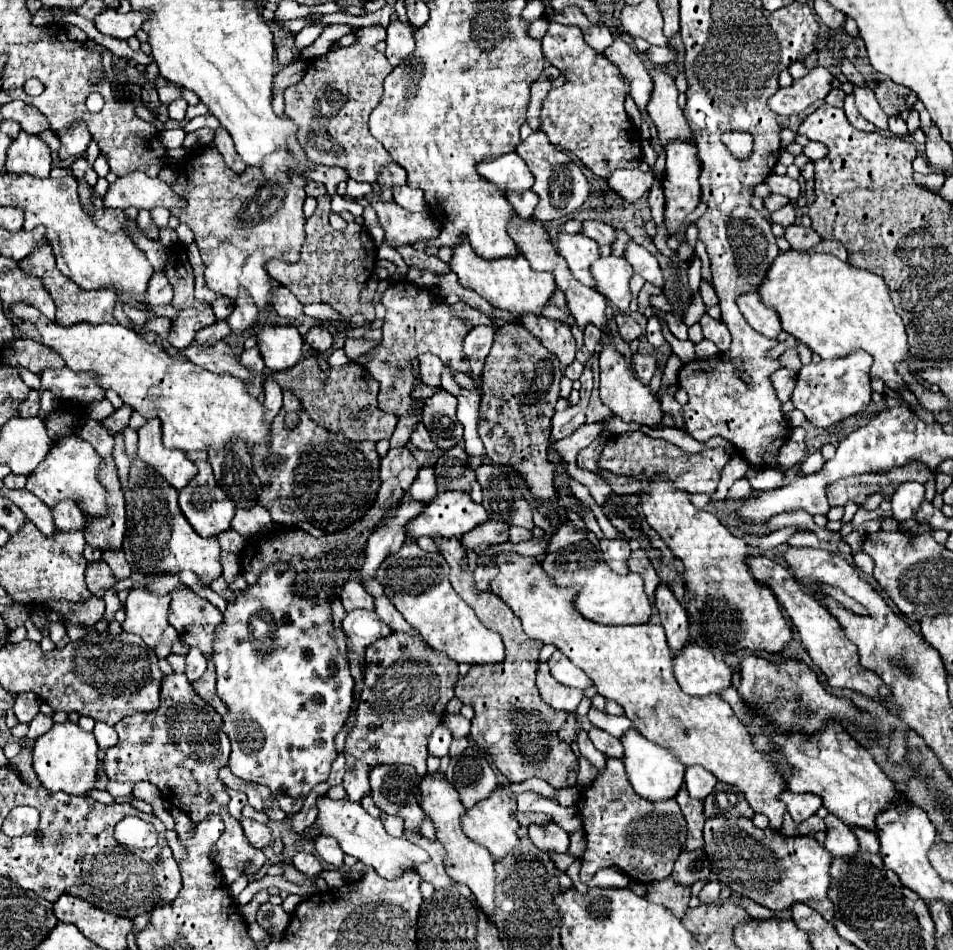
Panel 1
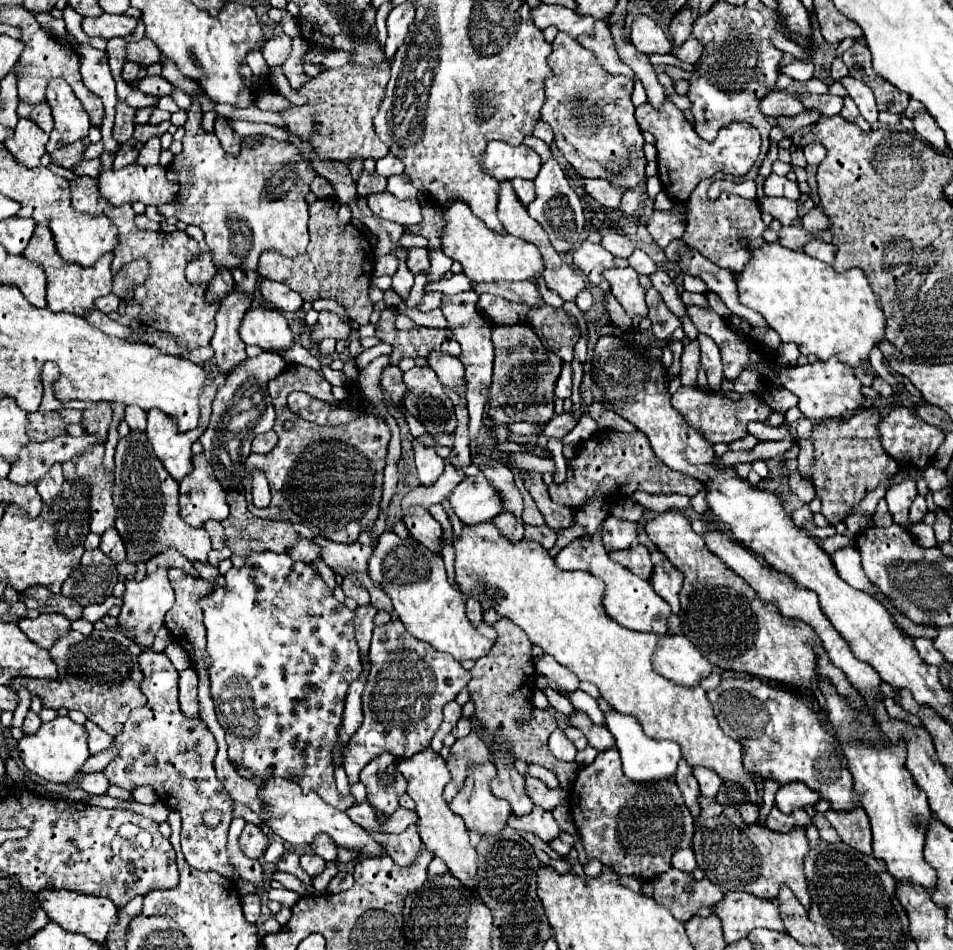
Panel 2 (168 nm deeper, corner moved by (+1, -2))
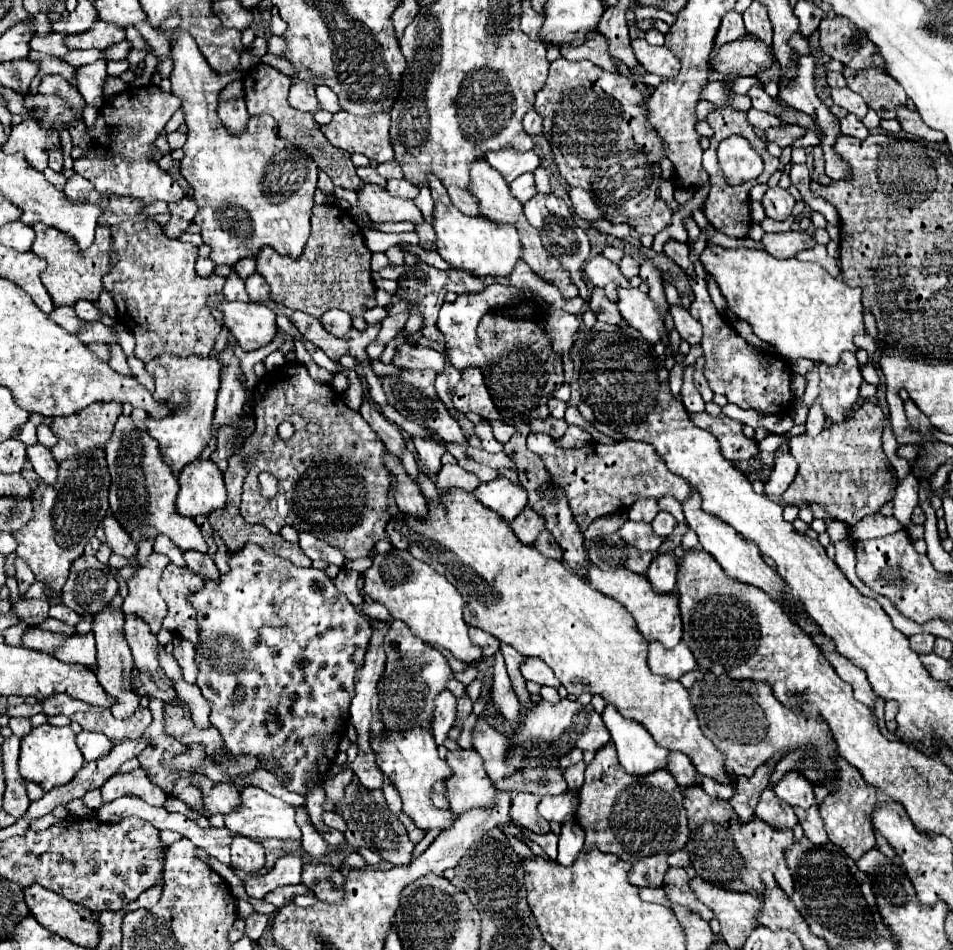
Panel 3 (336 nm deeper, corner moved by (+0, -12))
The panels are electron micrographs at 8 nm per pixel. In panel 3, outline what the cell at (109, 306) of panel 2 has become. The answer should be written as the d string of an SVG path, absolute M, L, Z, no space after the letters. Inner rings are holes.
M78 302L78 306L74 310L86 322L96 322L96 320L102 318L102 312L92 302Z

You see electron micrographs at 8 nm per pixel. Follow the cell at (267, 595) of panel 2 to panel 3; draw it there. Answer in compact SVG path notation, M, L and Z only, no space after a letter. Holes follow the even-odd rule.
M248 544L244 546L238 554L230 554L230 572L220 576L220 582L206 582L204 588L200 592L194 592L188 596L190 604L198 610L198 626L200 626L200 644L196 648L196 662L200 668L198 674L198 688L202 690L202 696L208 700L210 704L210 722L220 730L222 738L226 738L226 746L230 746L232 754L238 756L250 756L250 758L258 758L258 762L270 772L274 774L286 790L302 794L304 798L316 788L322 786L326 792L326 798L334 804L334 812L336 808L342 806L344 800L344 788L352 782L352 772L342 772L336 776L328 776L328 770L332 766L332 760L338 754L338 744L348 728L348 718L350 718L350 698L354 698L354 682L356 682L356 672L362 668L364 664L364 652L368 648L370 636L372 636L372 628L370 624L356 614L354 606L348 602L348 598L332 584L332 580L316 568L298 568L294 566L290 560L284 560L276 554L268 554L264 552L260 546L256 544Z

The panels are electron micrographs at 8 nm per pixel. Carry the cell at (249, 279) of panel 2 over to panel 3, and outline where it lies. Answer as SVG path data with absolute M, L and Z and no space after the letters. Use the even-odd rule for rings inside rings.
M244 258L242 262L238 262L238 264L234 266L234 270L238 272L238 276L240 276L242 280L246 280L250 274L256 272L256 262L254 262L254 258Z

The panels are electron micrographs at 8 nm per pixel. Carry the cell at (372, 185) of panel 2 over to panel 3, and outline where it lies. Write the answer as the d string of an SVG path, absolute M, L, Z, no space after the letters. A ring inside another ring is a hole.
M368 166L368 168L358 168L358 176L360 176L362 182L366 182L366 184L378 184L378 186L382 186L382 188L386 186L386 180L384 180L382 176L378 176L372 166Z

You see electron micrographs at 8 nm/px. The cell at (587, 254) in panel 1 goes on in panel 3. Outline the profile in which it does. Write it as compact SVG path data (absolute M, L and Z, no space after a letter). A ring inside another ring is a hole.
M596 256L592 260L586 262L584 266L584 276L598 288L606 288L606 296L610 300L618 300L616 288L618 286L628 286L626 278L622 276L622 272L618 270L618 266L614 262L610 262L604 256Z

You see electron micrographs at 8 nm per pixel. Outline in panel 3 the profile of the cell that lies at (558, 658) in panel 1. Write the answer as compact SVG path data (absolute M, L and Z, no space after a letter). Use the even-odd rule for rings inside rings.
M526 658L520 666L520 672L526 680L538 682L542 686L552 686L552 688L560 688L558 678L554 676L552 668L546 666L546 662L542 662L540 658Z

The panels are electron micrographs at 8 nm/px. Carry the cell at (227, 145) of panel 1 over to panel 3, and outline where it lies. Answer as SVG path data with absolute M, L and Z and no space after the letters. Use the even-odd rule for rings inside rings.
M232 100L232 102L220 102L218 106L218 116L222 120L222 126L230 132L230 134L242 134L246 130L248 124L248 110L244 100Z

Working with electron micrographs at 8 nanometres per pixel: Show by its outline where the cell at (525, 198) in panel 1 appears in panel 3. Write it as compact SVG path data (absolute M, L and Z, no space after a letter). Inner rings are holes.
M522 174L522 178L516 178L516 180L510 184L510 190L512 190L512 194L514 194L522 204L526 204L532 196L536 196L534 174Z

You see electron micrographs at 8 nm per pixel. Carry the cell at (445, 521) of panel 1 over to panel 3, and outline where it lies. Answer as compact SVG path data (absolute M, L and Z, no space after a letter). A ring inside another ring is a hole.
M506 478L482 482L472 494L478 502L494 510L506 522L512 522L526 508L526 490Z

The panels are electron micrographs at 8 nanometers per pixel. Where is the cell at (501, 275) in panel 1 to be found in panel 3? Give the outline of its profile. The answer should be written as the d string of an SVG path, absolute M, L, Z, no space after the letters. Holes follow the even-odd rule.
M430 174L430 190L434 198L434 230L438 254L456 270L466 270L476 278L508 278L522 260L522 242L514 226L498 226L488 218L472 218L452 206L442 182Z

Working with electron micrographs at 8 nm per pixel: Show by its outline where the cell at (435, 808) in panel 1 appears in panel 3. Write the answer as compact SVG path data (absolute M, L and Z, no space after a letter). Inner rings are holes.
M406 730L406 732L384 732L384 738L374 742L376 744L376 754L380 762L382 774L390 780L390 784L396 786L400 792L402 804L404 804L404 814L408 814L418 828L424 832L430 830L448 830L454 824L454 818L450 810L438 810L432 802L432 786L440 780L448 780L452 776L450 766L446 760L438 756L438 746L434 746L434 736L432 730Z

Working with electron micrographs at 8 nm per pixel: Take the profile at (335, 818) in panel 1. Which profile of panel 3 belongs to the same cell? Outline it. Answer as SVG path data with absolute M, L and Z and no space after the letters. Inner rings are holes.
M254 786L242 788L242 806L238 808L238 812L226 814L226 828L252 840L264 840L264 838L300 840L302 838L300 828L296 824L296 806L290 806L284 800Z

